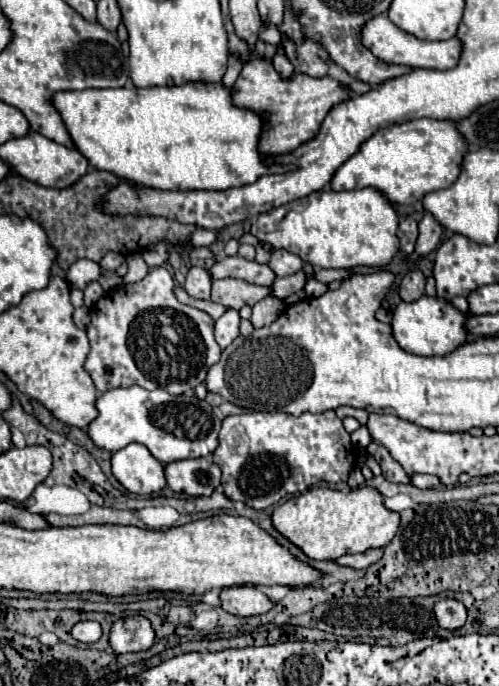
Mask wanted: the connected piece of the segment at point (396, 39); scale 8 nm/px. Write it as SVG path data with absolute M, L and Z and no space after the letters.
M376 16L370 22L366 22L366 26L362 28L362 42L374 56L378 56L388 64L404 64L410 68L426 68L426 70L450 70L458 64L462 54L462 42L458 38L442 42L420 40L408 32L402 32L396 24L390 22L388 16Z

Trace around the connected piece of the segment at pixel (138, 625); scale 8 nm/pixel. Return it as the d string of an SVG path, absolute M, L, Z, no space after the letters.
M130 616L114 622L110 630L110 646L116 654L148 650L154 642L154 630L148 618Z

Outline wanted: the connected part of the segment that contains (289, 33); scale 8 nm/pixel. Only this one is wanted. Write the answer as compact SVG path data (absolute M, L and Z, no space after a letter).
M286 8L286 16L284 16L284 24L280 26L280 32L286 36L286 38L290 38L290 40L294 40L294 42L302 42L302 32L300 32L300 24L298 24L298 20L292 16L292 12Z

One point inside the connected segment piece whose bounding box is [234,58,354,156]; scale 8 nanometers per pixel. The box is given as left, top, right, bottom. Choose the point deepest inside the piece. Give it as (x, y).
(294, 108)

